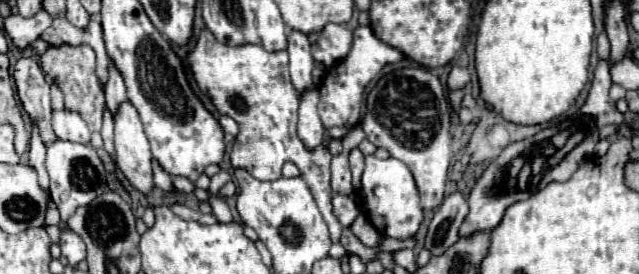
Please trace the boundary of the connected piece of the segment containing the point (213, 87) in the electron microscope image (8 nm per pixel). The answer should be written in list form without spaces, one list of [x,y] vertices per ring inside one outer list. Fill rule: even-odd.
[[[207,28],[201,32],[195,50],[189,54],[191,72],[201,92],[209,94],[221,114],[231,116],[239,124],[239,134],[231,150],[233,168],[245,168],[257,180],[277,180],[281,176],[281,166],[287,160],[293,162],[317,200],[317,206],[329,226],[331,240],[339,242],[343,226],[337,218],[333,218],[329,184],[329,162],[333,156],[323,144],[313,150],[305,148],[295,132],[299,96],[289,82],[287,62],[285,50],[269,54],[261,46],[225,46],[217,42]]]

